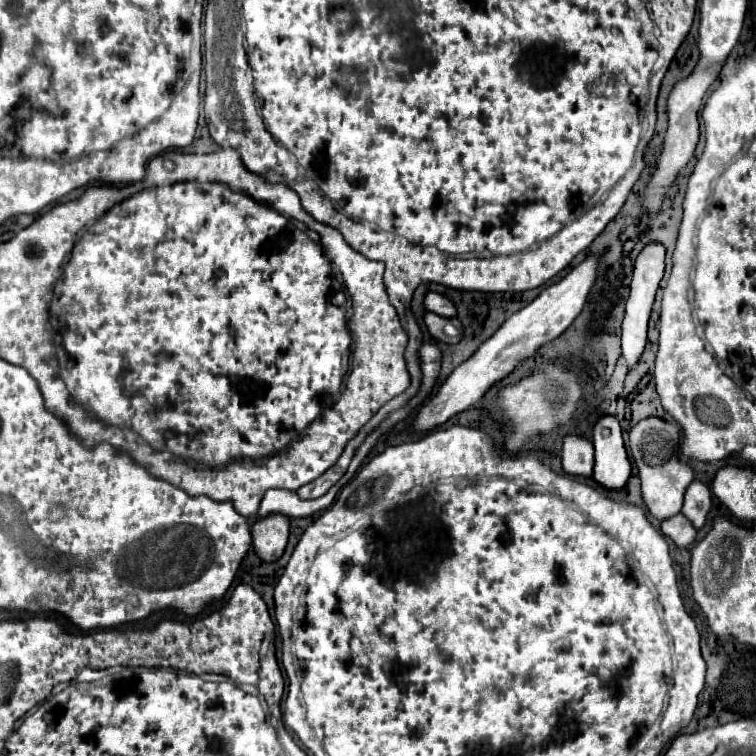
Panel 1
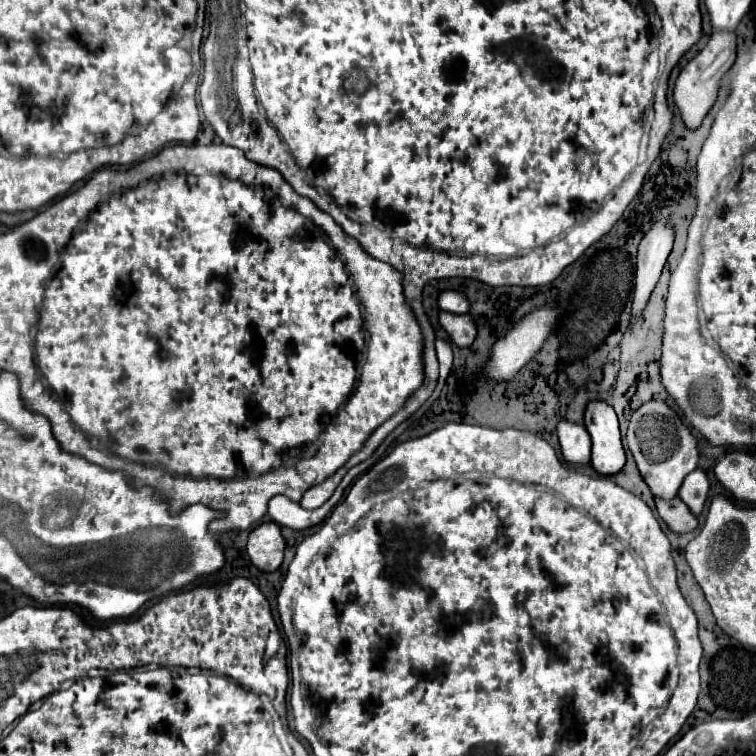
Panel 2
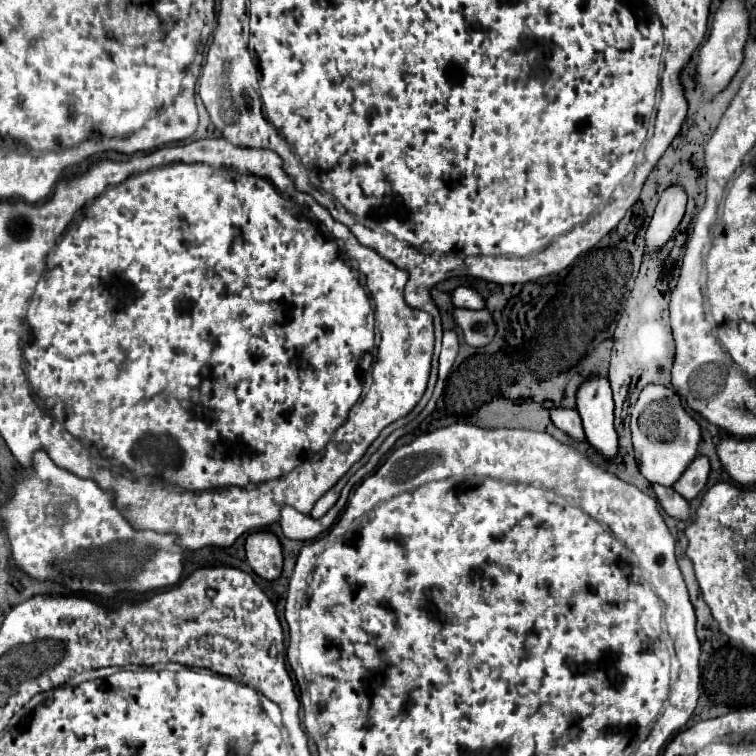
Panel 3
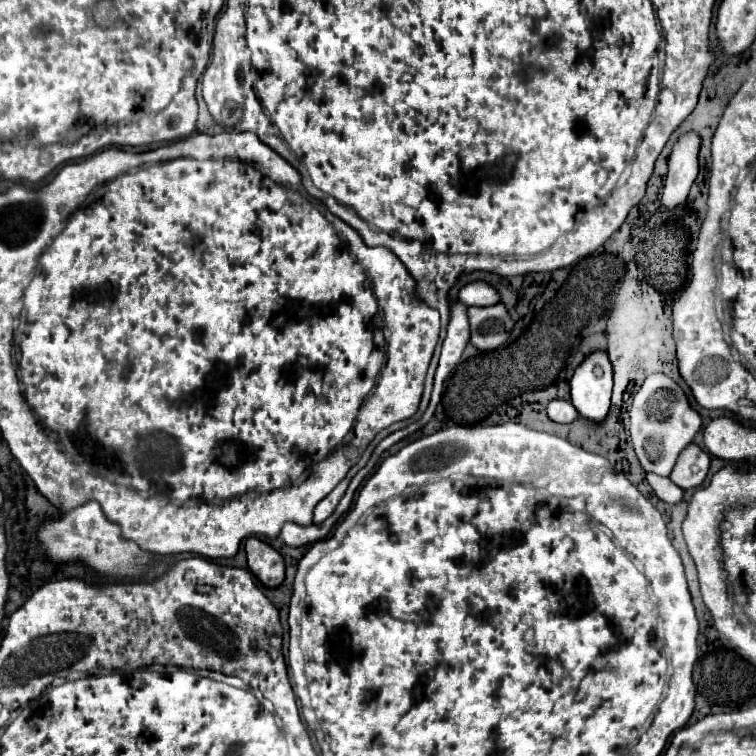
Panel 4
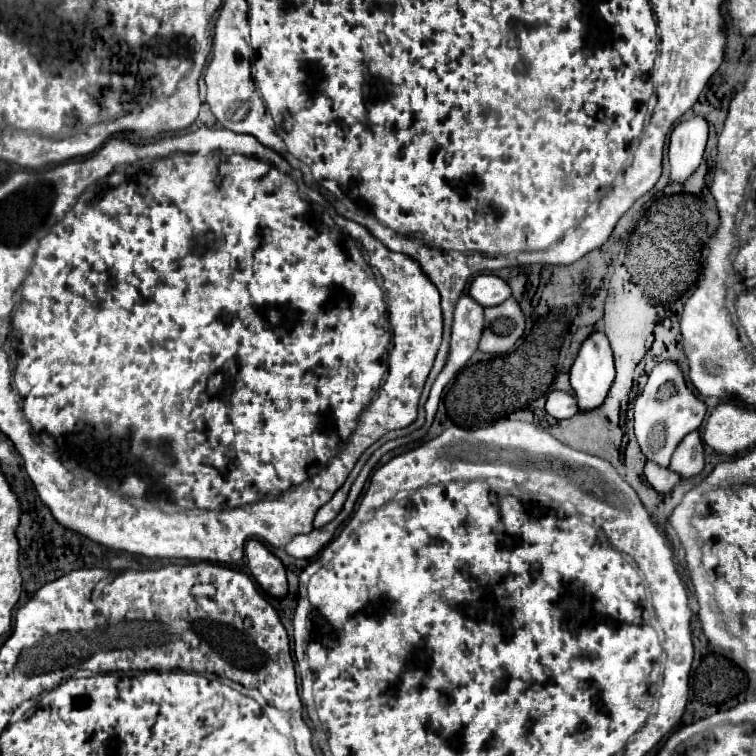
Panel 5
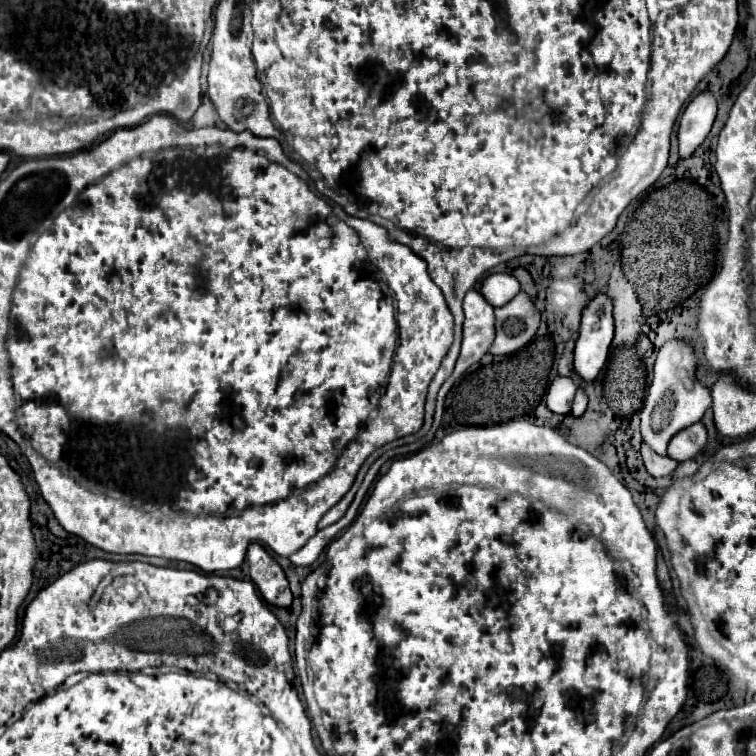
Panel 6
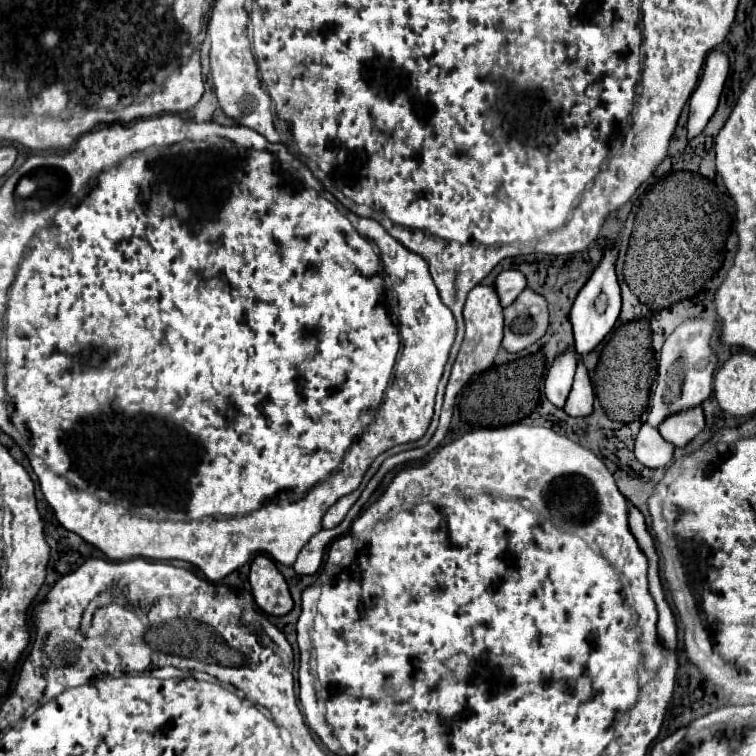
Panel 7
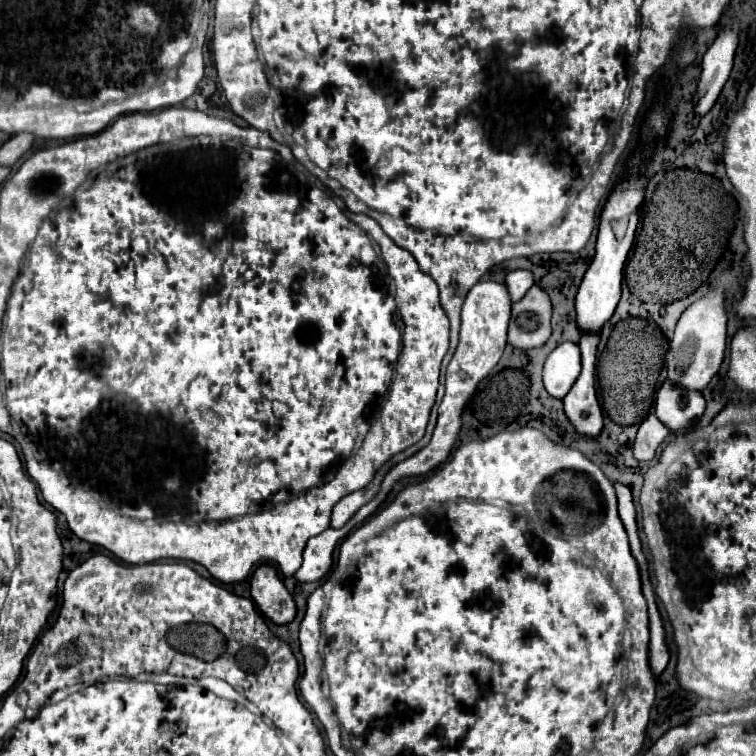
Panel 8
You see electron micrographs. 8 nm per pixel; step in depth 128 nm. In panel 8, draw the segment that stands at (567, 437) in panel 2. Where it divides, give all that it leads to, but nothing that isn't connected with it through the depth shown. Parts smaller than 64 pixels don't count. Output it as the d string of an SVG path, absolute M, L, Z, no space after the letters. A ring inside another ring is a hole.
M562 342L556 346L544 364L544 386L548 394L554 398L564 398L566 392L570 392L572 384L580 376L582 360L580 360L580 348L574 342Z

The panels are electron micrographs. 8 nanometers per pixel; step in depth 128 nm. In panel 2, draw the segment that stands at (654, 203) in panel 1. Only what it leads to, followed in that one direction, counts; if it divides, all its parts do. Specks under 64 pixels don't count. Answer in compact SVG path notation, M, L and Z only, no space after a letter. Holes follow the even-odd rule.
M716 30L712 32L708 44L704 50L700 50L680 72L676 86L674 86L674 102L678 110L682 112L682 120L688 128L698 128L708 114L708 110L714 106L718 98L718 88L722 76L732 68L736 60L736 32L732 30Z

